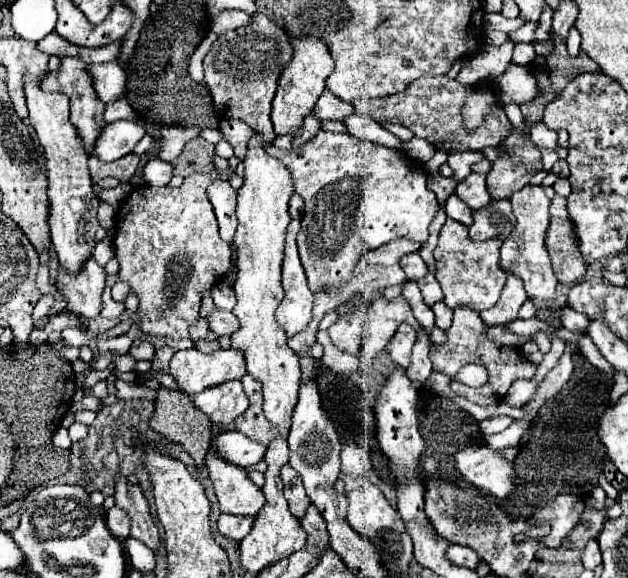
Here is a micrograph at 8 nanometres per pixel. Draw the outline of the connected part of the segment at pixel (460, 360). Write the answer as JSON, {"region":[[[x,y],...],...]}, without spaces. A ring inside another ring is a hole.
{"region":[[[458,307],[454,311],[454,323],[452,327],[446,331],[448,333],[448,341],[444,345],[438,345],[429,352],[430,359],[436,359],[436,369],[448,377],[456,377],[456,373],[460,371],[460,367],[467,364],[478,364],[488,369],[488,381],[482,387],[474,389],[474,387],[466,387],[464,383],[452,379],[452,391],[456,395],[466,397],[468,401],[472,401],[476,405],[485,406],[491,402],[497,402],[504,399],[506,391],[510,389],[510,385],[516,379],[532,379],[536,373],[536,365],[530,363],[520,351],[516,351],[514,347],[504,347],[504,345],[496,345],[494,341],[490,341],[486,337],[488,325],[478,317],[478,313],[470,307]]]}

